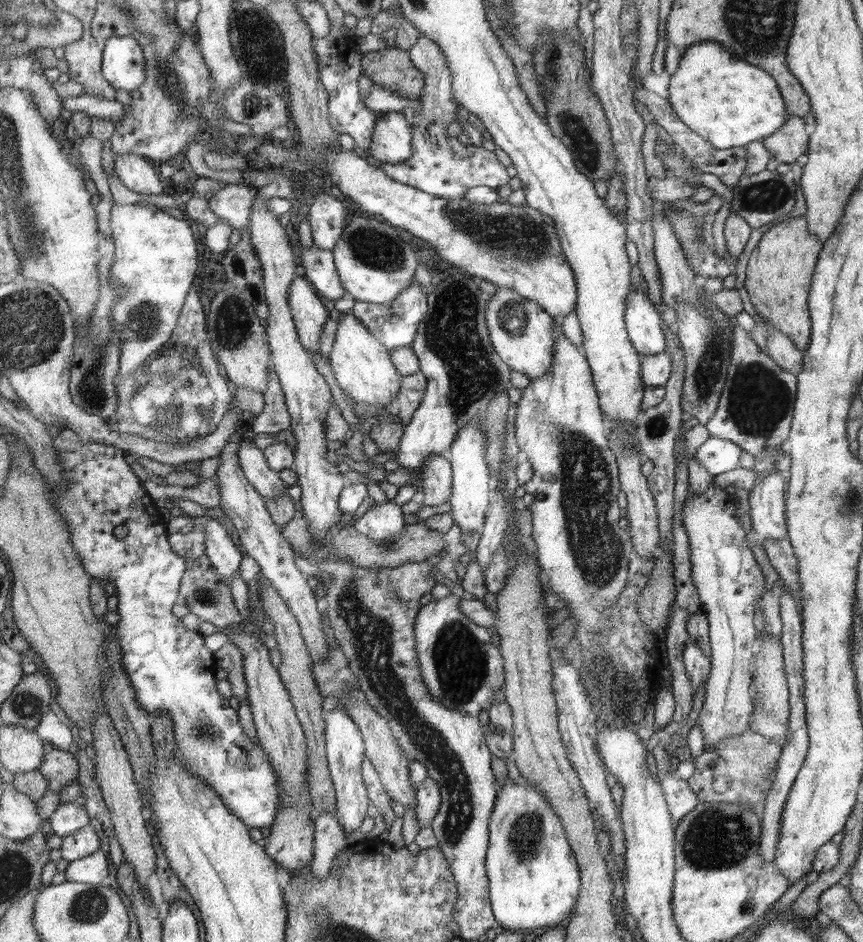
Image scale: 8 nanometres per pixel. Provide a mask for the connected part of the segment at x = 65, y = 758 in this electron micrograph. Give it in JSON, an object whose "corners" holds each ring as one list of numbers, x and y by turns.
{"corners":[[53,748,44,753,43,764,38,769,48,781,48,789,59,792,77,780,79,762,70,751]]}

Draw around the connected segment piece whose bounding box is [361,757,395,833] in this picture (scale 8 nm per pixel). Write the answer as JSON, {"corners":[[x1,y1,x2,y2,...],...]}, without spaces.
{"corners":[[364,758,364,765,361,771,369,802,378,809,378,814,384,817,384,821,386,821,385,831,388,833,395,820,395,814,391,807,393,799,386,793,378,771,374,768,369,758]]}

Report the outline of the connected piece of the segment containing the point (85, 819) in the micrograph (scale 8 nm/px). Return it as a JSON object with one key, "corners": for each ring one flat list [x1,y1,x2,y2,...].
{"corners":[[80,803,60,804,56,812,48,818,50,828,54,835,60,837,68,836,91,824,88,813]]}

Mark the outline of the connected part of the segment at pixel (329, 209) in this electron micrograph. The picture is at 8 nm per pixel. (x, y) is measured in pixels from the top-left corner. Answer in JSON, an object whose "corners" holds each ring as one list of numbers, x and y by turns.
{"corners":[[321,193,310,206,307,219,316,248,334,250,347,226,344,204,329,193]]}

